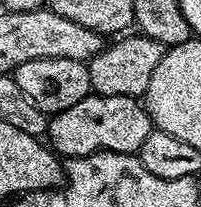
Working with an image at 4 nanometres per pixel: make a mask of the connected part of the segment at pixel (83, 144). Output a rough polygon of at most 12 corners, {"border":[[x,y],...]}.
{"border":[[90,94],[46,133],[64,158],[139,153],[154,130],[135,96]]}

